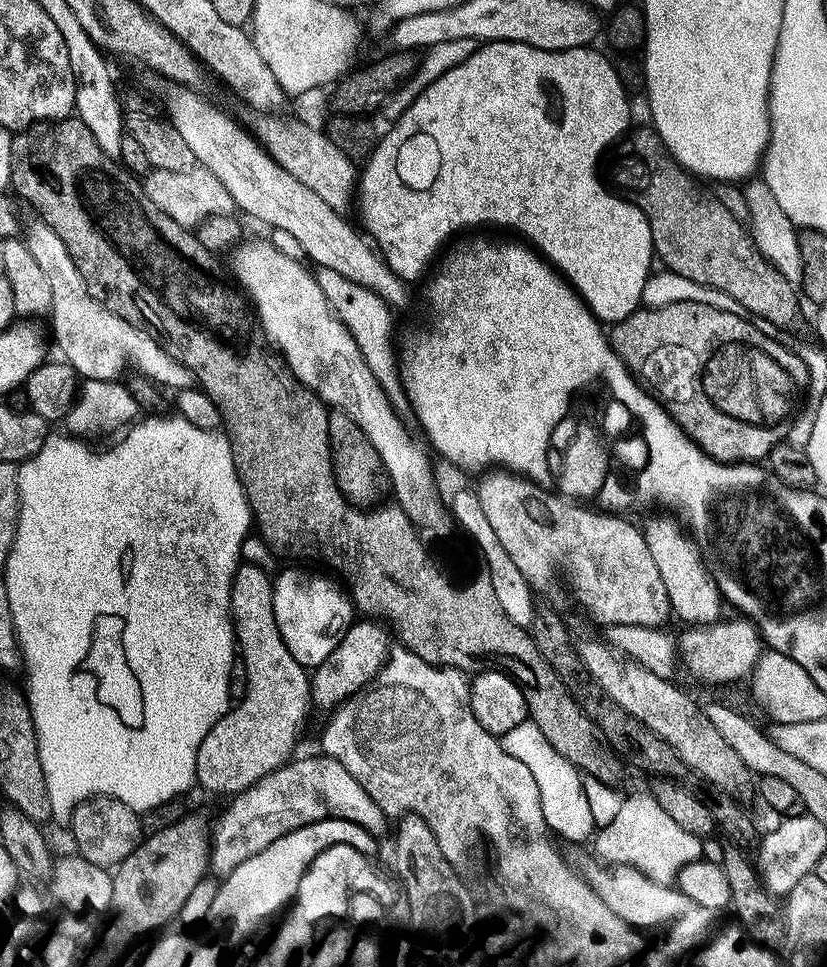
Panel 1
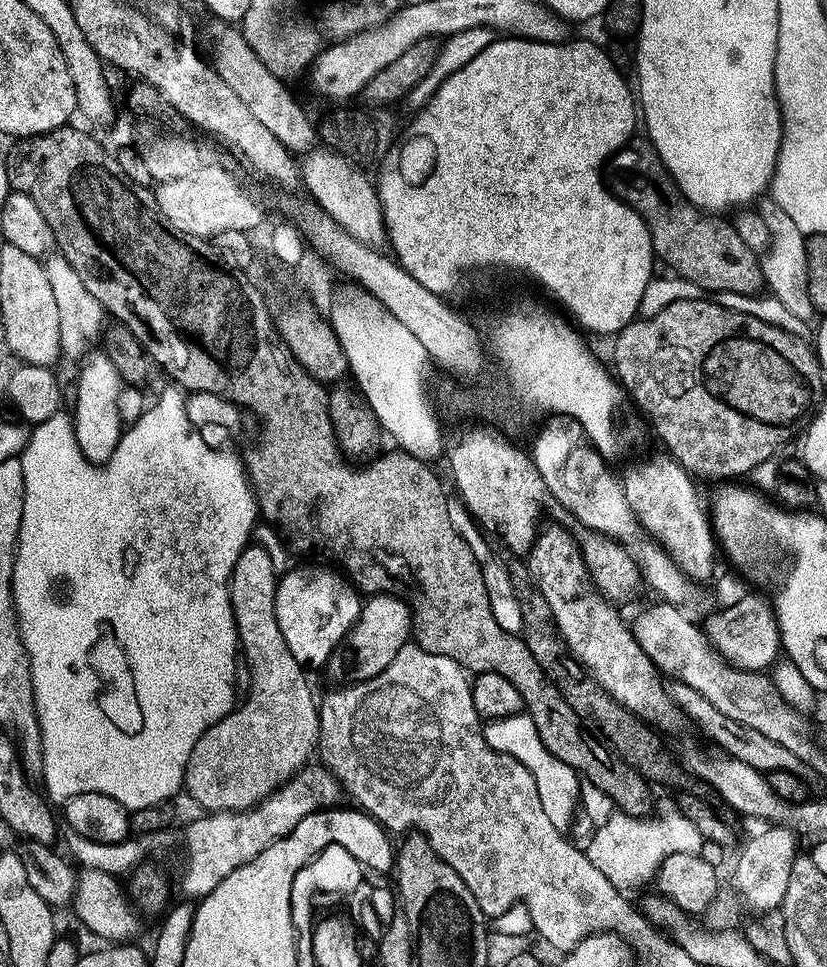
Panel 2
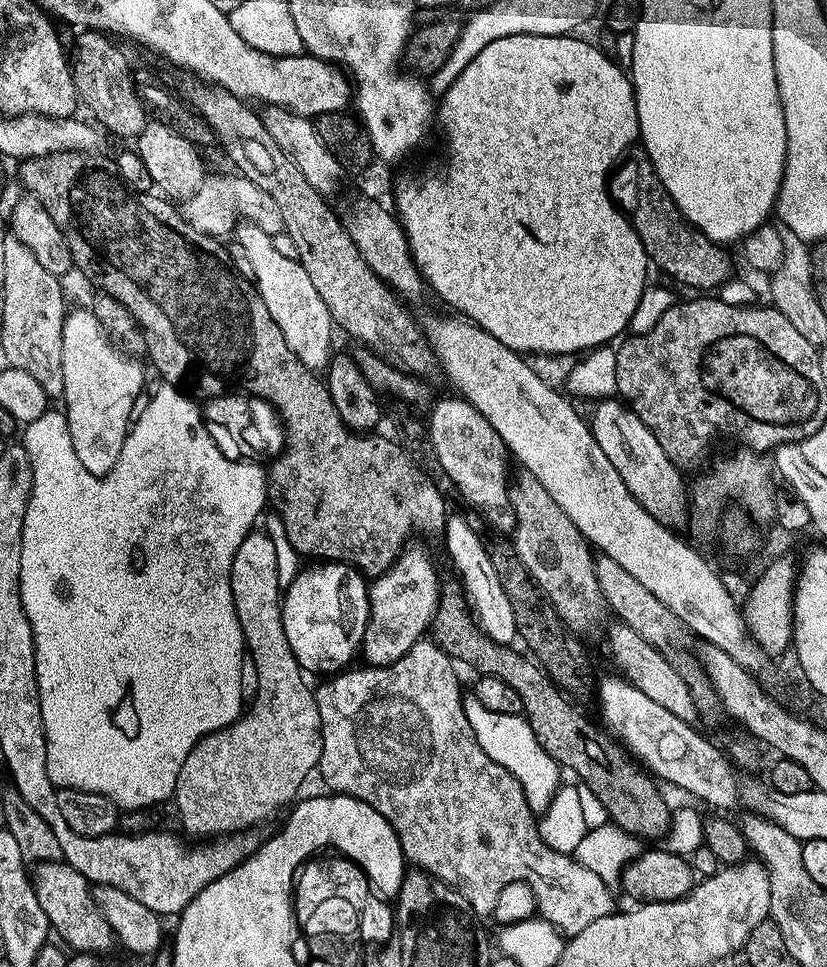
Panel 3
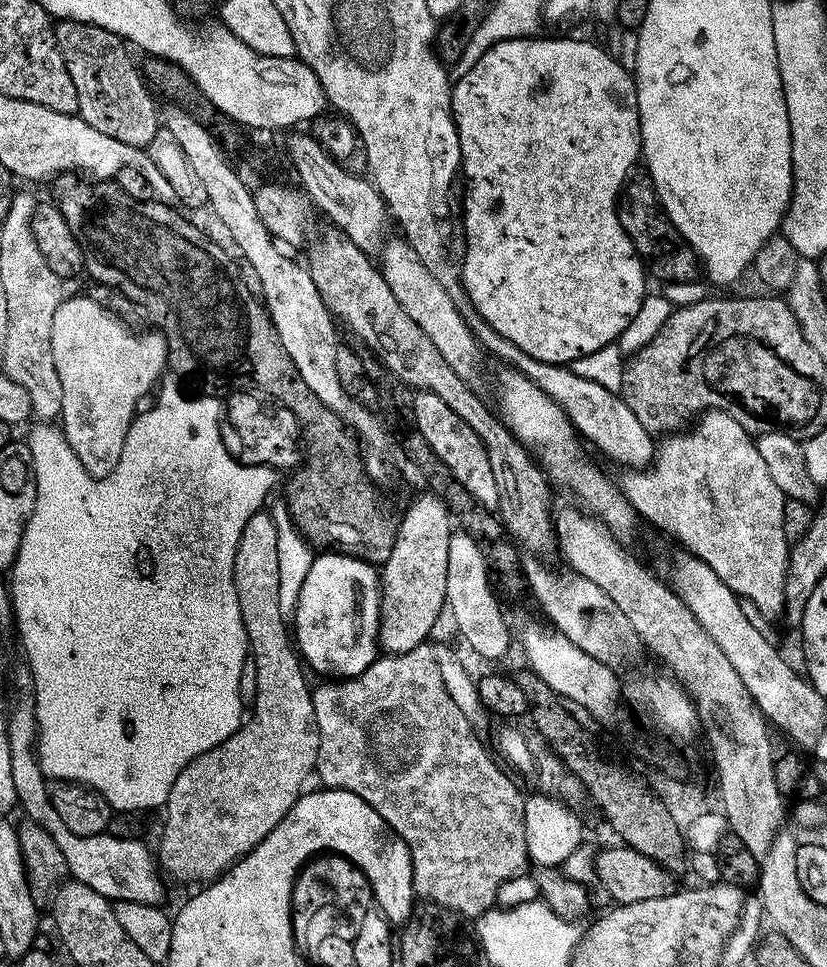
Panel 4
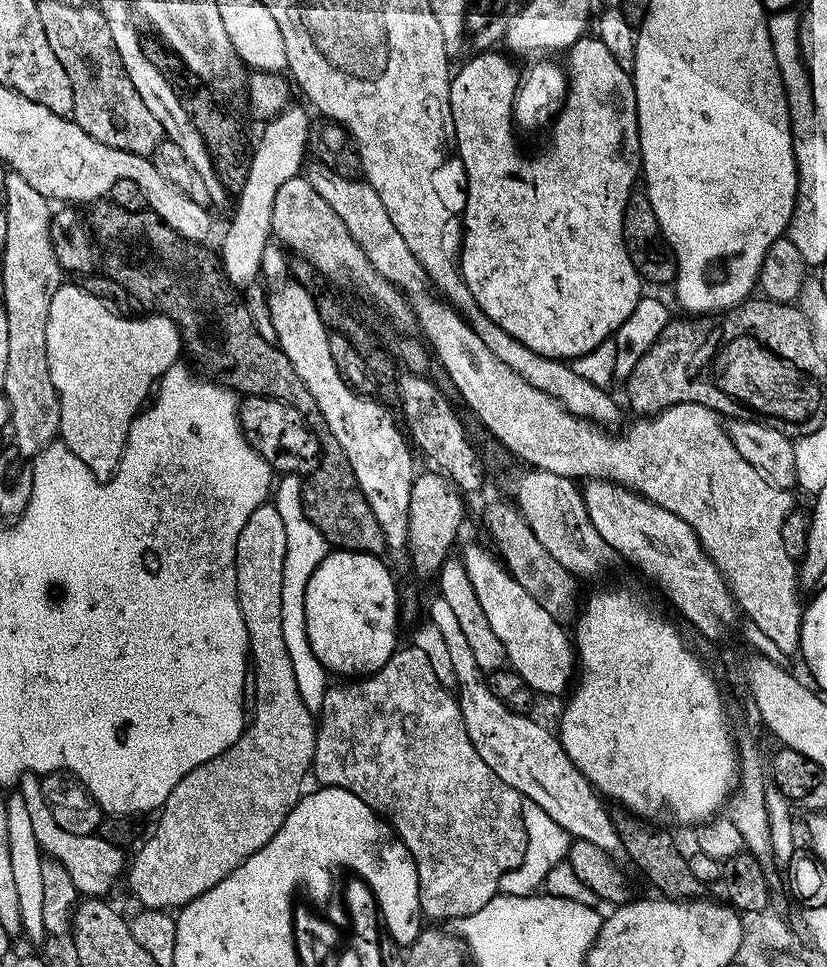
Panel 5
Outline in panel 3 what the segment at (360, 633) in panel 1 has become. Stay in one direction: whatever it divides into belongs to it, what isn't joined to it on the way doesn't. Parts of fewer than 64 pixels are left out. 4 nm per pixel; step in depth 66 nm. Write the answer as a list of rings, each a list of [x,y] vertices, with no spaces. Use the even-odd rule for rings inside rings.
[[[405,547],[392,565],[371,581],[368,590],[370,618],[362,656],[374,668],[384,668],[387,664],[398,662],[398,658],[405,656],[415,644],[421,643],[436,619],[436,611],[440,609],[442,587],[436,564],[428,557],[426,549],[412,547]]]

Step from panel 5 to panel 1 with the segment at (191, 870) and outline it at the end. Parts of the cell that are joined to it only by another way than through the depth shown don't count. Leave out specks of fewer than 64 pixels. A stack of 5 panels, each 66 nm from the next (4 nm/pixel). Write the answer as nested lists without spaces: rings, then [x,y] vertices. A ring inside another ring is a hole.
[[[241,563],[235,574],[232,575],[232,631],[236,634],[236,646],[238,649],[239,659],[244,659],[244,697],[240,701],[233,703],[229,707],[228,713],[218,722],[214,722],[214,726],[206,734],[206,738],[202,738],[202,746],[198,746],[198,754],[196,755],[196,784],[204,787],[208,792],[217,792],[223,798],[231,798],[237,792],[245,792],[252,784],[258,783],[268,772],[278,770],[293,759],[296,743],[300,740],[300,731],[304,728],[304,719],[308,716],[308,708],[312,704],[312,685],[310,683],[309,673],[294,658],[294,654],[290,654],[290,650],[286,646],[286,642],[282,642],[282,634],[278,634],[278,622],[274,622],[274,594],[272,593],[273,577],[267,576],[262,569],[256,564]]]

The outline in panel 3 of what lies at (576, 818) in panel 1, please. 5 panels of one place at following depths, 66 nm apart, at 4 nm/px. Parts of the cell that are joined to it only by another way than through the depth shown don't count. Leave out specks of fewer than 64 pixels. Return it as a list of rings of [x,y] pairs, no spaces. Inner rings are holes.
[[[474,694],[464,696],[463,700],[463,713],[466,714],[466,720],[470,722],[471,729],[474,730],[475,740],[482,747],[483,753],[486,754],[491,761],[498,763],[508,772],[515,775],[517,781],[523,787],[523,792],[527,796],[529,807],[536,807],[539,798],[545,800],[551,799],[558,790],[558,783],[562,770],[556,760],[550,758],[545,752],[545,748],[538,742],[537,736],[533,732],[527,717],[518,714],[494,714],[492,711],[487,710],[482,702],[478,702]]]

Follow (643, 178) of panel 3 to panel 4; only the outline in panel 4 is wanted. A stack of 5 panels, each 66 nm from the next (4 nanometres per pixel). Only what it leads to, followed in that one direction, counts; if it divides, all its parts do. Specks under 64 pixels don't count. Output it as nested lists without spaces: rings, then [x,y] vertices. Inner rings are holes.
[[[634,180],[623,189],[618,200],[618,211],[626,234],[636,247],[636,253],[644,261],[647,271],[651,275],[653,272],[660,280],[673,280],[676,284],[684,284],[687,280],[694,279],[696,272],[698,276],[696,252],[669,222],[668,216],[660,206],[659,198],[656,197],[656,189],[651,183],[644,181],[643,184],[640,180]]]

